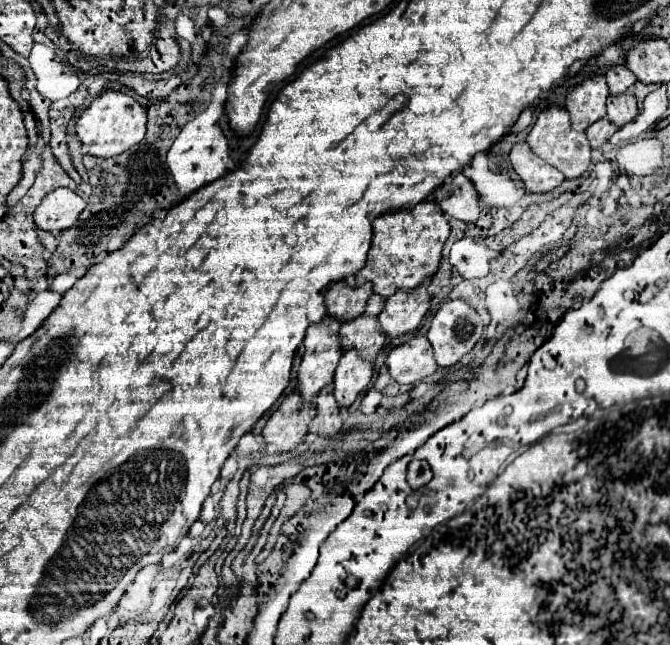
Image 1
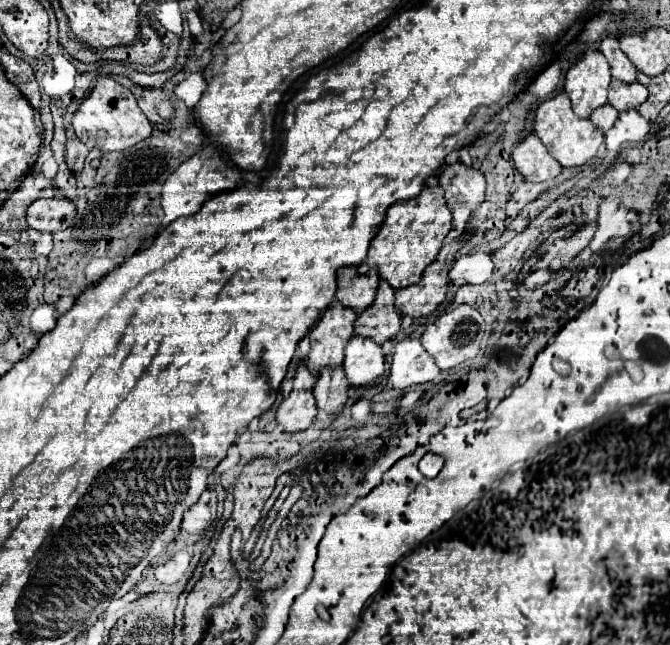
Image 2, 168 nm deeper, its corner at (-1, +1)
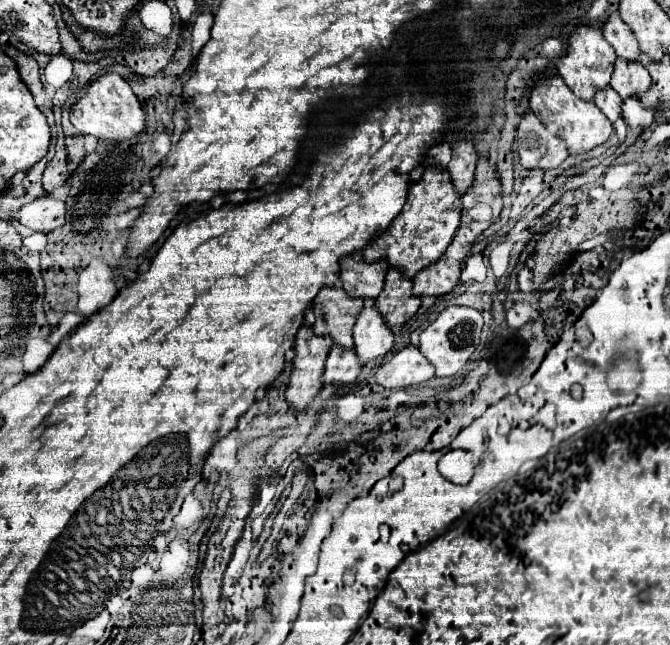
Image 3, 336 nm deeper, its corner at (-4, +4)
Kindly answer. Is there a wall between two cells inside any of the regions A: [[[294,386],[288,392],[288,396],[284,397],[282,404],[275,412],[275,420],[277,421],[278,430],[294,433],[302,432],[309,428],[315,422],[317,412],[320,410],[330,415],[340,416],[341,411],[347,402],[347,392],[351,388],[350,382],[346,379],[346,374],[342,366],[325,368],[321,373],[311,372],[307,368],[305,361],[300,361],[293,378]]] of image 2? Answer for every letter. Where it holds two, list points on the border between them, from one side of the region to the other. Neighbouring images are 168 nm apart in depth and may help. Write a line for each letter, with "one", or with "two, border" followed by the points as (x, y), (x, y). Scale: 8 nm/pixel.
A: two, border (318, 374), (312, 392), (316, 406), (319, 409)

